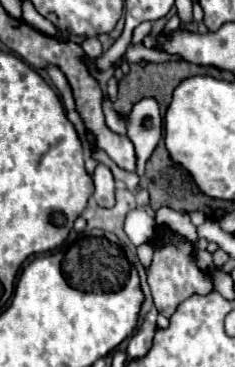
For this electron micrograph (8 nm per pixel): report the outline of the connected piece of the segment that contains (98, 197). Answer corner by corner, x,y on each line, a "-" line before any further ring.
97,165
97,169
93,171
93,183
95,183
95,201
101,207
113,207
115,203
115,179
109,171
109,167
105,165

